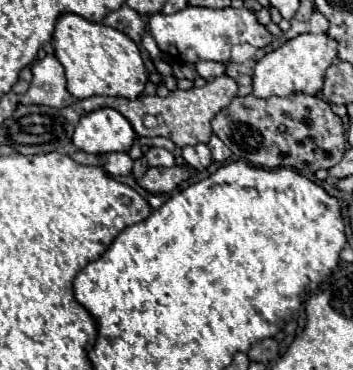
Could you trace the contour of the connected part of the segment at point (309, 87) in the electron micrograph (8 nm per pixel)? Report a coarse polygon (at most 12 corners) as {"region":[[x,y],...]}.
{"region":[[299,34],[253,70],[257,98],[319,94],[337,60],[327,34]]}

